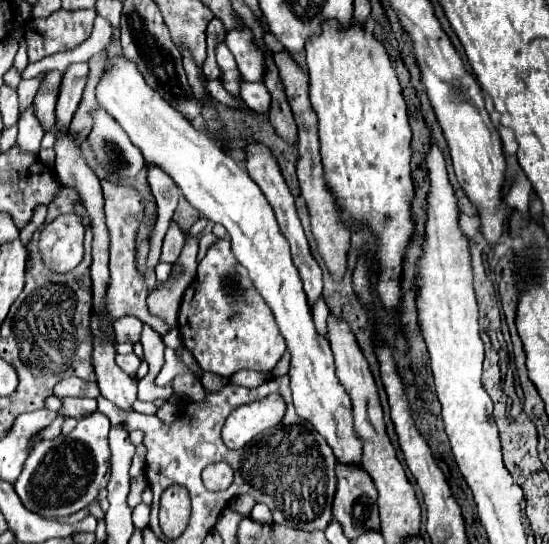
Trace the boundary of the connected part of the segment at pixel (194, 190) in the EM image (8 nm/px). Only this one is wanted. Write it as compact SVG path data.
M112 58L110 62L112 68L96 88L98 104L122 126L132 144L140 148L146 162L158 164L166 174L170 174L186 200L206 220L218 222L226 228L234 256L248 268L256 290L272 308L280 334L292 354L288 374L296 414L308 420L320 436L326 438L340 464L360 466L362 440L354 430L350 396L334 374L334 356L328 338L318 336L314 328L310 306L302 290L302 278L292 262L288 240L282 236L266 196L256 182L252 182L248 172L226 156L204 130L194 128L188 118L168 106L168 102L164 102L164 98L144 82L134 62L126 58Z

